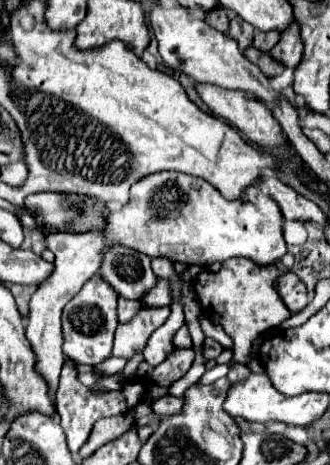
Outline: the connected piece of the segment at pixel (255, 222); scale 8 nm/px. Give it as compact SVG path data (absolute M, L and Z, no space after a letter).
M155 172L133 184L131 204L113 212L107 218L105 228L93 228L79 234L47 234L45 244L55 254L55 272L37 288L29 302L27 340L35 350L35 370L47 382L53 406L57 404L55 392L65 360L61 350L61 310L81 290L87 278L99 270L103 254L109 248L125 246L147 256L167 256L177 262L199 266L211 266L213 262L225 262L235 256L265 266L287 254L281 222L283 214L279 206L263 194L259 186L249 186L241 200L227 200L203 178L179 172Z

